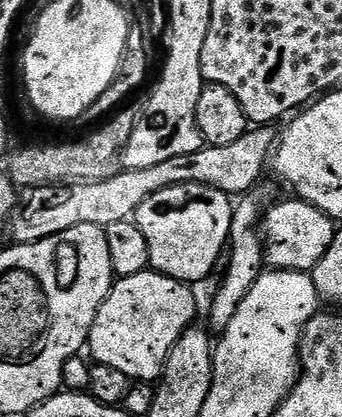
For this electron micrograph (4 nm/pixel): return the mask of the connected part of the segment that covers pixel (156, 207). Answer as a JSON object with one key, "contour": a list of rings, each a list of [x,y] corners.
{"contour":[[[197,183],[174,185],[146,197],[136,210],[134,221],[142,229],[142,237],[146,237],[151,270],[189,285],[202,282],[225,254],[233,210],[230,196]]]}

